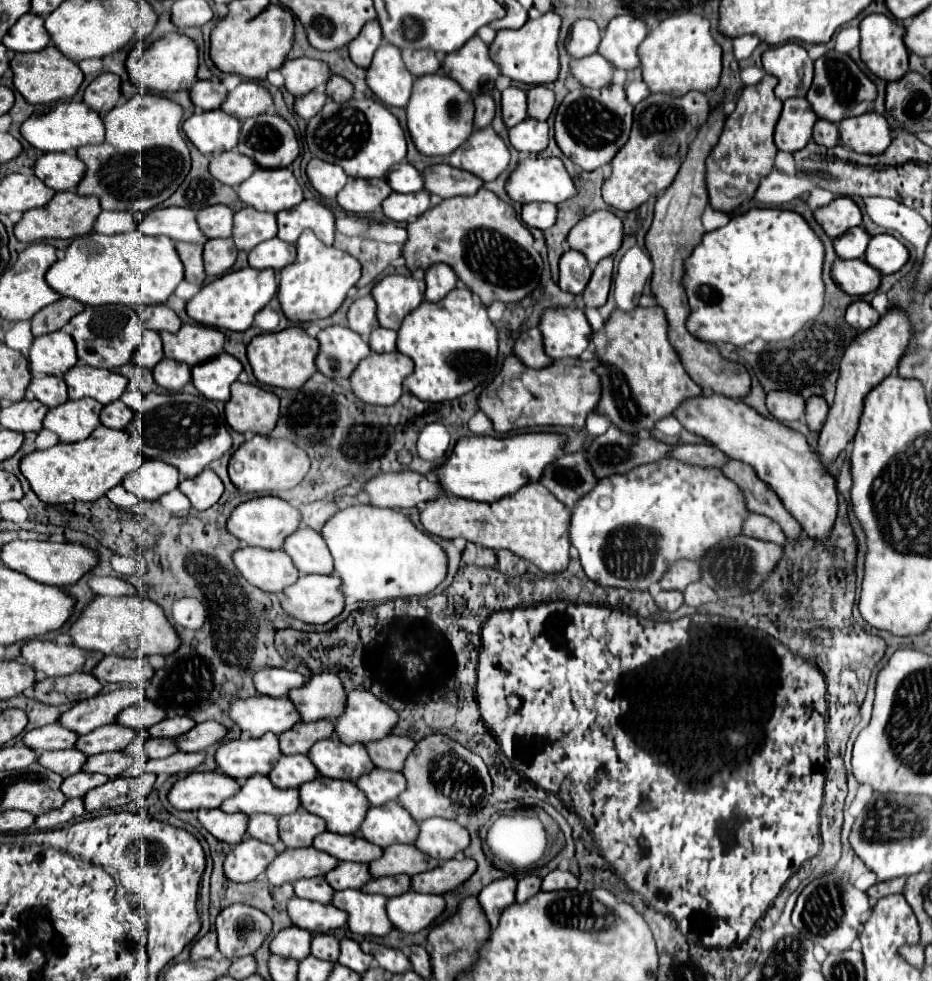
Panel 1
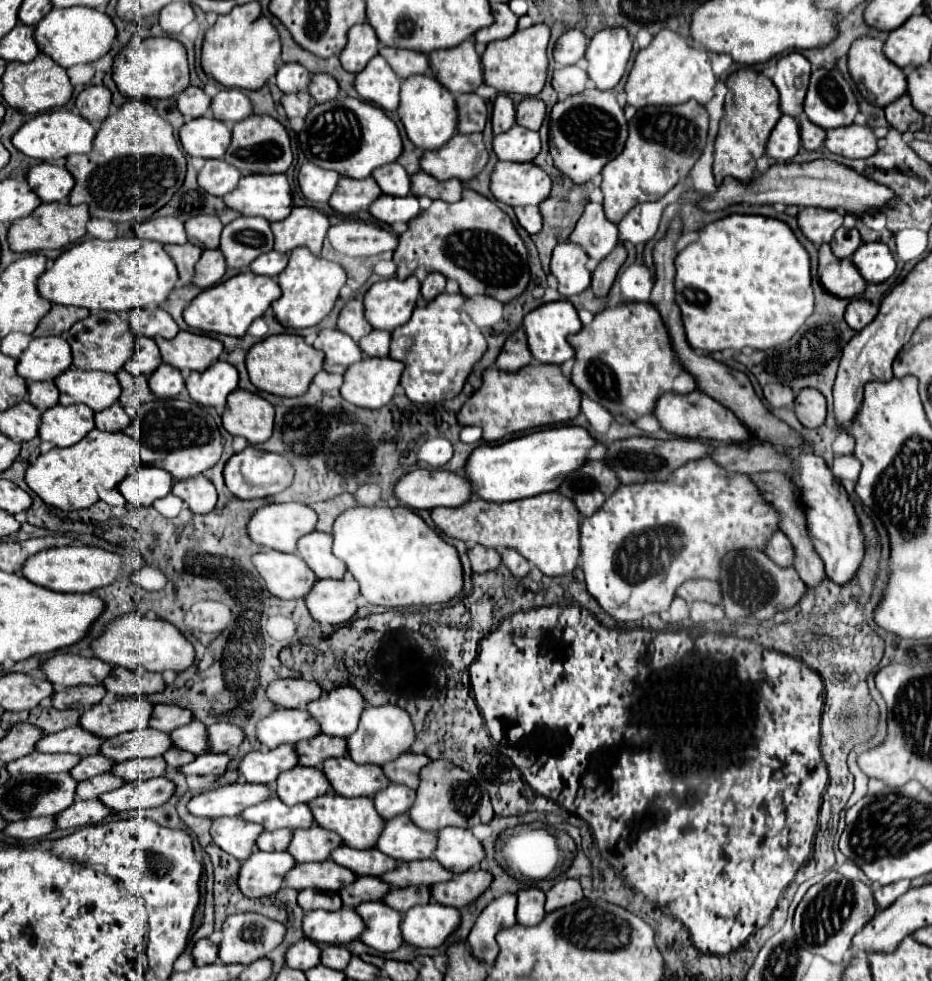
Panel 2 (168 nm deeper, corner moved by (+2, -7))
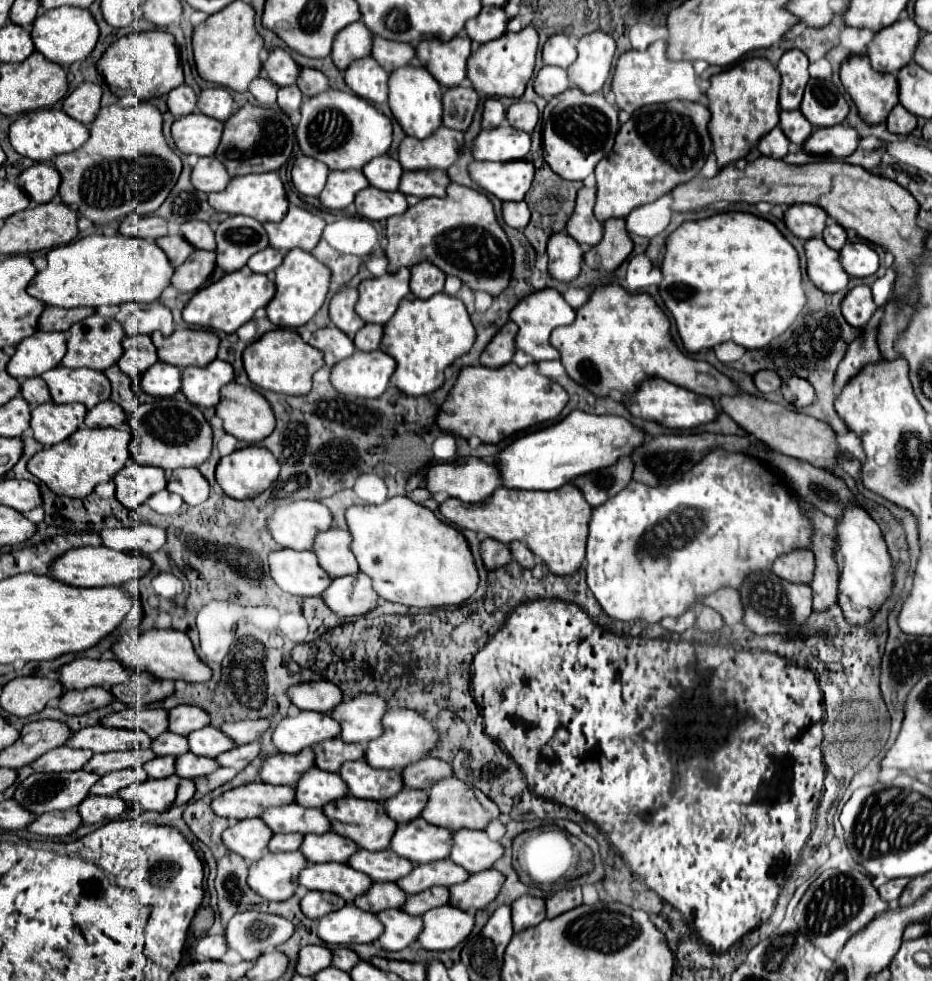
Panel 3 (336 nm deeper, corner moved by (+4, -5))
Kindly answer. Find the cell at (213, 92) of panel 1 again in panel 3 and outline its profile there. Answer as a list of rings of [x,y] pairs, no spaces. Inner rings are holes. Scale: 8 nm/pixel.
[[[182,84],[182,86],[178,86],[176,90],[172,90],[168,94],[166,104],[168,104],[168,110],[172,112],[172,116],[174,118],[180,118],[184,114],[196,112],[196,94],[192,92],[190,86]]]

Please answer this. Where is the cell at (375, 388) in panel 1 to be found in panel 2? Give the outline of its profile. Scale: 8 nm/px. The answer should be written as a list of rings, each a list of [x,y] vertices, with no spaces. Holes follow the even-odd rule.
[[[364,358],[344,374],[340,394],[354,406],[378,410],[394,398],[402,370],[404,364],[392,358]]]

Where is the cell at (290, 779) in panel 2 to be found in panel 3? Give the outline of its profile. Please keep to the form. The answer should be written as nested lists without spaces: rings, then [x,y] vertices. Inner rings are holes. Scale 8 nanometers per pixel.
[[[312,768],[296,784],[296,802],[304,808],[324,808],[328,802],[348,796],[344,780],[334,772]]]

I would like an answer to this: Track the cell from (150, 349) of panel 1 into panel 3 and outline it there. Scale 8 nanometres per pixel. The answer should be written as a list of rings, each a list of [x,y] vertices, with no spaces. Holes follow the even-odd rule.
[[[126,336],[122,340],[122,358],[118,360],[118,368],[130,378],[146,372],[154,362],[158,362],[156,348],[150,336]]]

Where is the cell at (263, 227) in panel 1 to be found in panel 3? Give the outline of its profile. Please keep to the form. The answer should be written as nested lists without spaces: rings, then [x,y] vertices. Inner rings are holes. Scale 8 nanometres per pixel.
[[[228,216],[216,228],[216,266],[224,272],[236,272],[248,258],[268,246],[262,224],[250,216]]]

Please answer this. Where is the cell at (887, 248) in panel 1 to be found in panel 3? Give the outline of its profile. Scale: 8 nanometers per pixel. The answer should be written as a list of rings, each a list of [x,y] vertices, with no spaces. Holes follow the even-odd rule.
[[[846,242],[840,250],[840,264],[850,276],[864,278],[878,270],[878,254],[864,242]]]

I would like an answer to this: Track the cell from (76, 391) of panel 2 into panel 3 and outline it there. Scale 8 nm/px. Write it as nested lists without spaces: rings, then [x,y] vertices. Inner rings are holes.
[[[56,366],[42,374],[56,404],[80,402],[88,410],[110,398],[110,382],[98,370]]]

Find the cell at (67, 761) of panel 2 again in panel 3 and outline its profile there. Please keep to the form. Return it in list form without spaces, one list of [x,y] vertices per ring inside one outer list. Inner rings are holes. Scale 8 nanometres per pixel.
[[[56,748],[54,752],[48,752],[40,756],[32,764],[36,772],[64,772],[64,770],[80,770],[88,760],[92,758],[90,750],[76,750],[76,748]]]

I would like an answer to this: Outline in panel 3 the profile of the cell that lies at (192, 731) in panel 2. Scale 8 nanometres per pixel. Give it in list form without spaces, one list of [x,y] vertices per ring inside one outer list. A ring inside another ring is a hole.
[[[214,726],[202,728],[200,732],[192,732],[188,736],[188,742],[190,742],[190,752],[194,752],[196,756],[208,756],[208,758],[216,758],[222,752],[236,748],[236,744],[222,730]]]

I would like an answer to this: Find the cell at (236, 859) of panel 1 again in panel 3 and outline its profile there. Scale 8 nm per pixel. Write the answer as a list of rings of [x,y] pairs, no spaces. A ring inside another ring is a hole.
[[[266,852],[252,868],[248,884],[270,902],[282,902],[296,894],[296,878],[308,866],[302,852]]]

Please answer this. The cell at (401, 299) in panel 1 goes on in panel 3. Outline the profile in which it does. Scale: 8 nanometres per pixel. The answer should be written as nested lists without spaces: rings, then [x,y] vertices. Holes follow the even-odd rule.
[[[400,268],[398,272],[384,274],[380,278],[362,280],[358,286],[360,298],[356,302],[356,314],[360,314],[364,322],[386,324],[394,316],[400,300],[410,294],[408,282],[408,268]]]

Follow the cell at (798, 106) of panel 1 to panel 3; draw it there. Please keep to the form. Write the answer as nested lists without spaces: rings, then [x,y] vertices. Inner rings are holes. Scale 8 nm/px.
[[[776,126],[774,130],[770,130],[768,134],[764,134],[758,142],[758,150],[760,154],[768,156],[768,158],[784,158],[788,154],[788,138],[784,136],[784,132],[780,130],[780,126]]]

